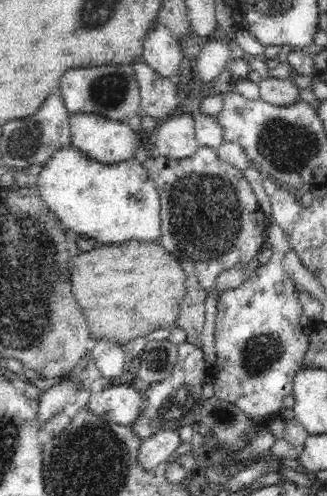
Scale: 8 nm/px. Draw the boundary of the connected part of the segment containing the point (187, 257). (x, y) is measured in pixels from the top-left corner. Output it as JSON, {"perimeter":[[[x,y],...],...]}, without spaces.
{"perimeter":[[[199,147],[194,155],[182,160],[171,159],[167,156],[154,155],[154,165],[148,171],[159,192],[161,202],[161,221],[159,242],[172,254],[186,273],[186,296],[182,300],[180,314],[175,328],[183,328],[187,332],[187,342],[199,343],[198,336],[204,326],[204,301],[210,290],[214,290],[214,283],[218,274],[228,268],[234,268],[240,263],[248,264],[258,254],[267,238],[268,216],[258,207],[258,201],[250,182],[243,176],[243,172],[231,164],[223,162],[214,148]]]}

